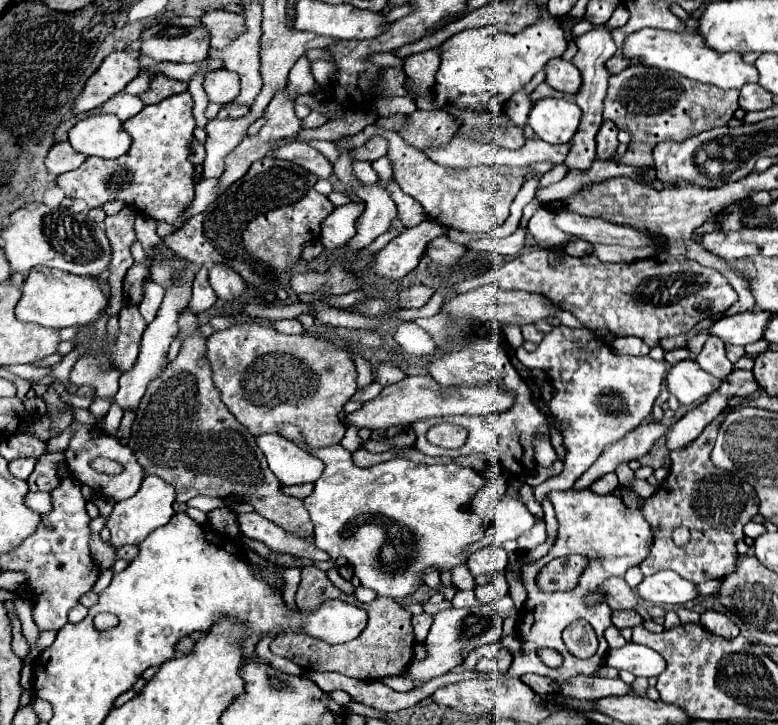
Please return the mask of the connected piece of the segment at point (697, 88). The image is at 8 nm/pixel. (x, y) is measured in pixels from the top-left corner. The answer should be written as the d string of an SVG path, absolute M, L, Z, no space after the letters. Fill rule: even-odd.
M628 66L620 74L612 74L608 80L608 96L604 104L612 104L612 114L638 114L638 122L648 122L648 130L642 130L634 134L634 142L628 146L628 152L624 156L616 154L612 160L618 164L626 166L636 166L636 168L652 168L652 148L662 142L662 140L686 140L690 136L696 136L708 128L724 126L734 112L738 110L738 90L722 90L716 88L714 84L700 84L696 80L688 80L686 76L680 76L676 72L664 72L658 68L644 68L644 66ZM610 88L636 88L628 92L620 92L620 96L610 98Z

